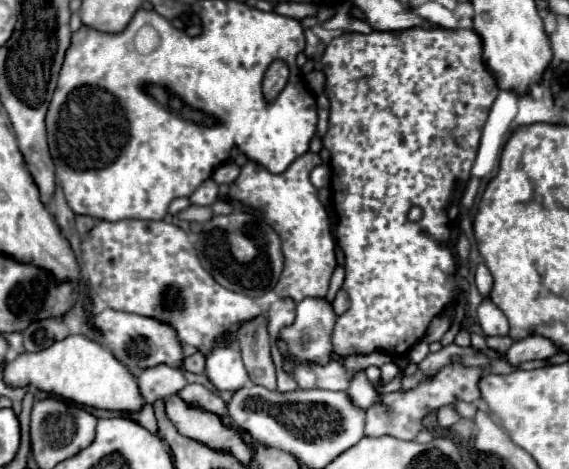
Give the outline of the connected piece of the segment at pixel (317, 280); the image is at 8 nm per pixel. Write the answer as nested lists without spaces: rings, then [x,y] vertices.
[[[306,151],[284,173],[274,175],[256,161],[248,161],[240,171],[238,181],[234,181],[228,191],[230,199],[258,209],[282,239],[284,271],[274,287],[274,293],[280,299],[290,297],[294,301],[302,301],[304,297],[326,297],[330,277],[336,267],[330,221],[326,209],[318,201],[318,189],[310,183],[310,171],[320,163],[318,153]]]

